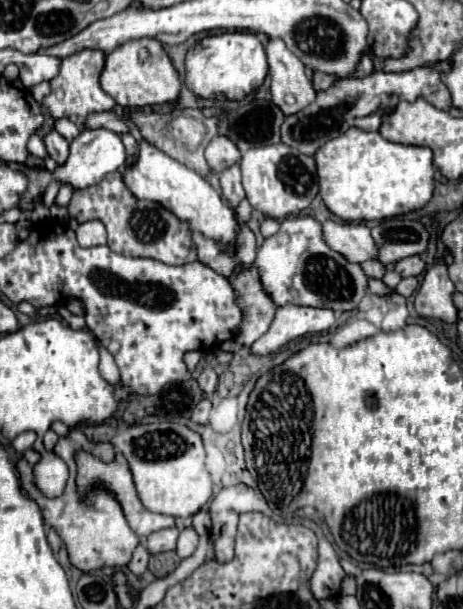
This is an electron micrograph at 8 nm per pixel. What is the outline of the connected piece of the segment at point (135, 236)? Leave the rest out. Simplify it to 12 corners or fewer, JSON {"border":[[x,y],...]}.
{"border":[[120,170],[76,190],[68,212],[102,220],[122,256],[196,260],[188,224],[138,200]]}

